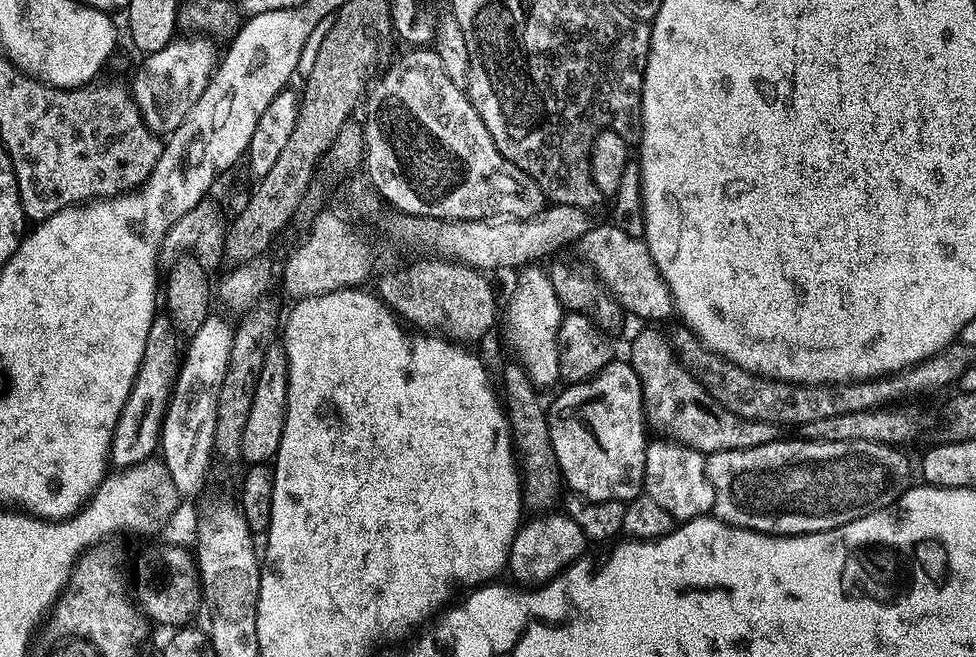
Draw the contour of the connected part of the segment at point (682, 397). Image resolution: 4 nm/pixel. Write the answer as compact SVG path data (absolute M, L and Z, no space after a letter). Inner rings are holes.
M648 328L632 340L632 369L640 379L644 395L644 419L647 427L661 437L677 444L685 444L705 454L729 452L735 448L753 448L768 444L774 438L773 425L757 420L743 420L726 410L694 377L679 363L668 344Z

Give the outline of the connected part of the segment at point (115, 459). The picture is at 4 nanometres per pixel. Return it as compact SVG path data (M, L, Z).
M158 314L152 319L136 382L116 423L116 433L112 436L110 460L117 469L123 470L135 464L141 464L157 451L161 443L161 428L176 390L176 381L179 378L182 363L180 338L182 338L182 332L171 315Z

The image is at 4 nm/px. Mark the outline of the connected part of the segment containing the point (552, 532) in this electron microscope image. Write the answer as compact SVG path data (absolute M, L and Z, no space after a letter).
M544 514L539 518L525 523L517 532L512 549L508 555L507 571L520 586L539 586L555 580L563 573L564 569L570 567L575 560L585 555L584 547L589 547L590 541L584 537L582 526L574 522L567 514Z

